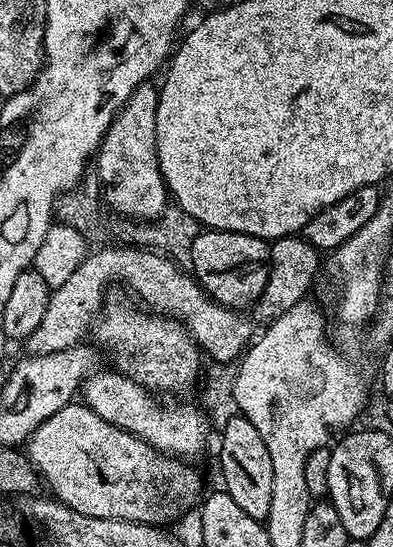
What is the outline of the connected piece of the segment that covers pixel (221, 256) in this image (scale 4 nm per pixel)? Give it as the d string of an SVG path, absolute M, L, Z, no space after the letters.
M201 230L191 250L191 274L200 288L223 307L251 308L266 289L272 248L269 240L237 231Z

